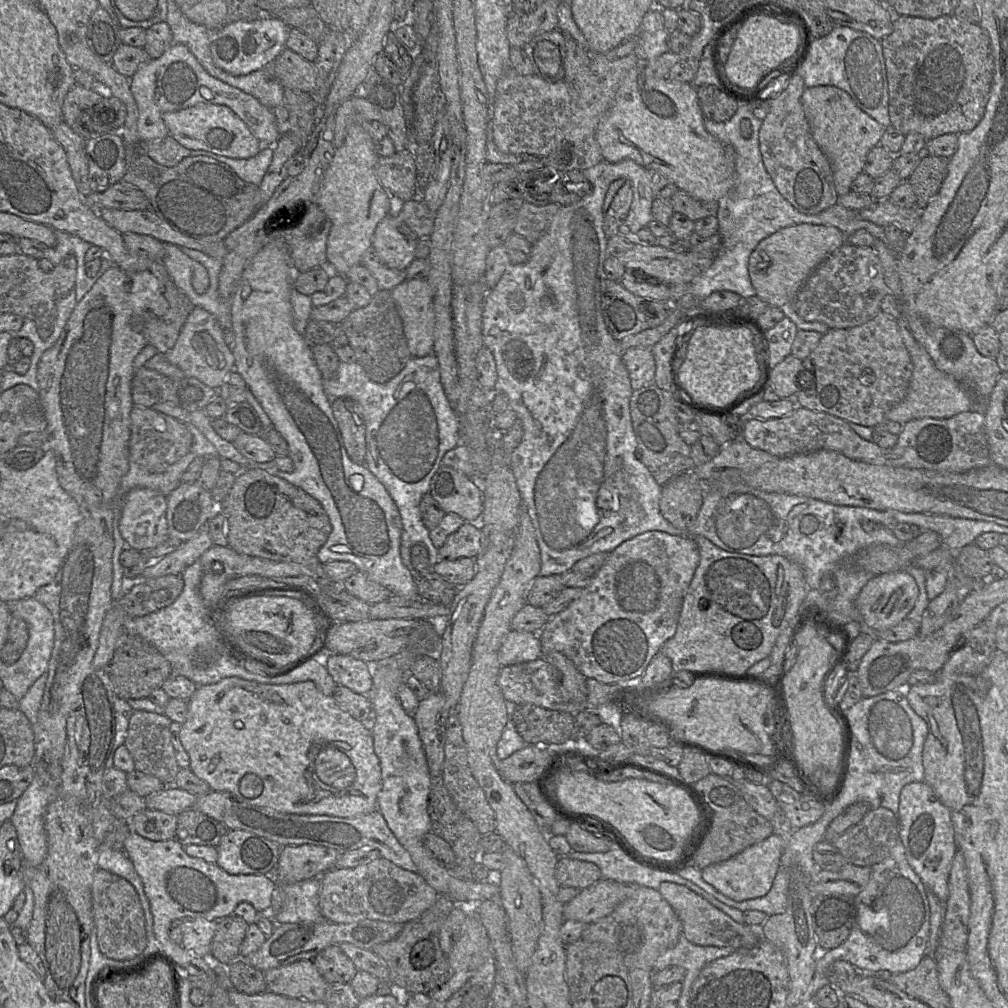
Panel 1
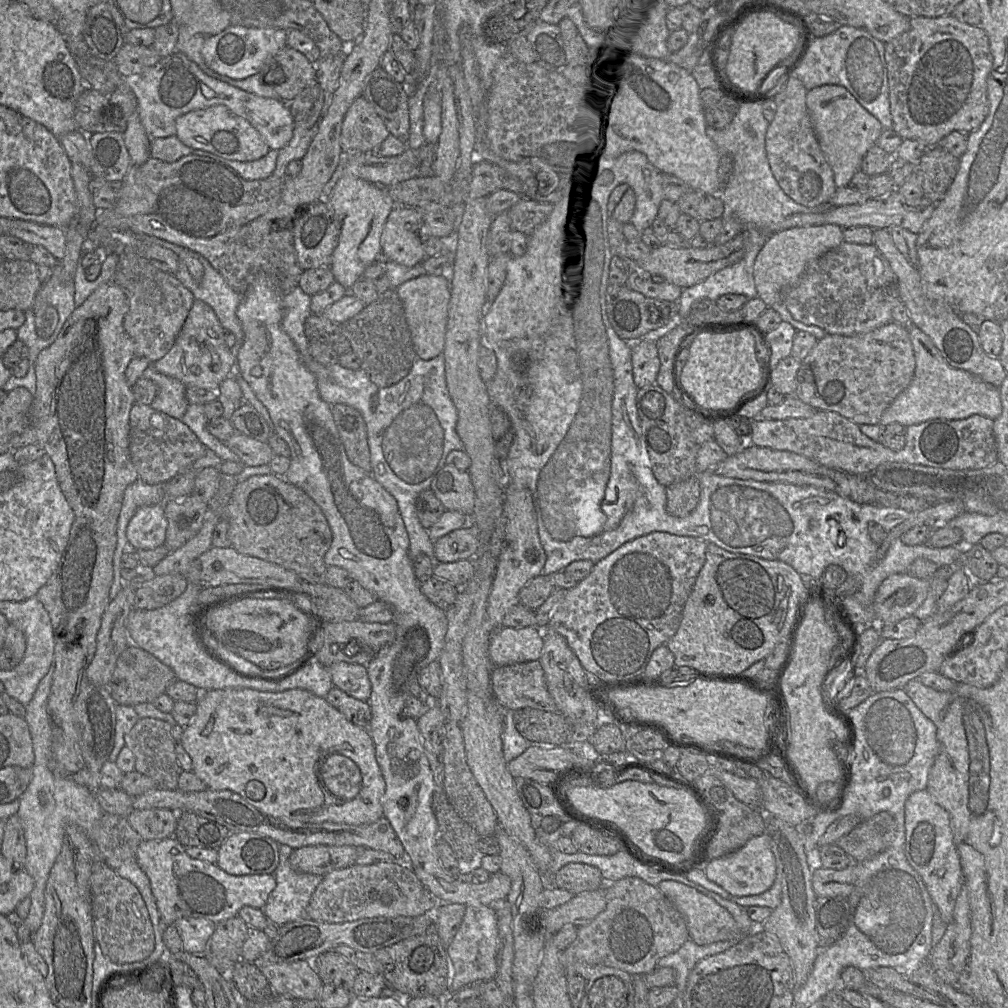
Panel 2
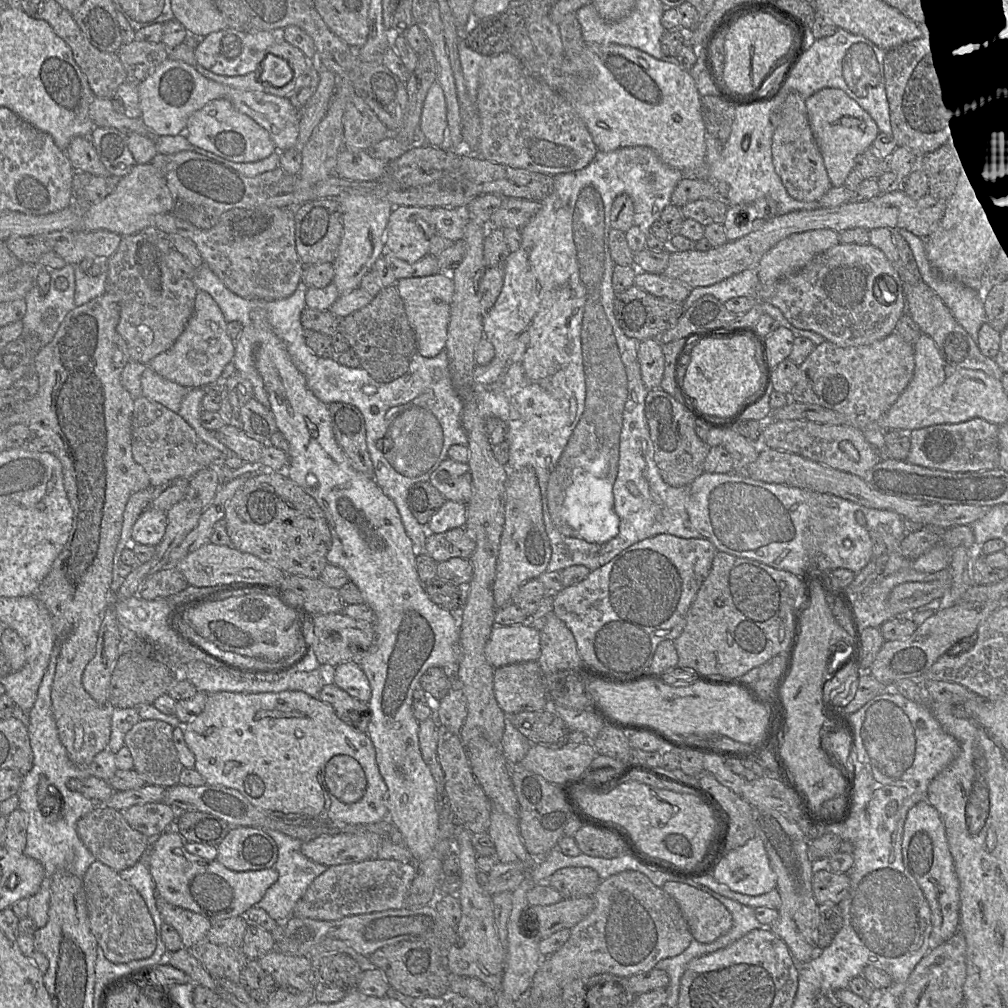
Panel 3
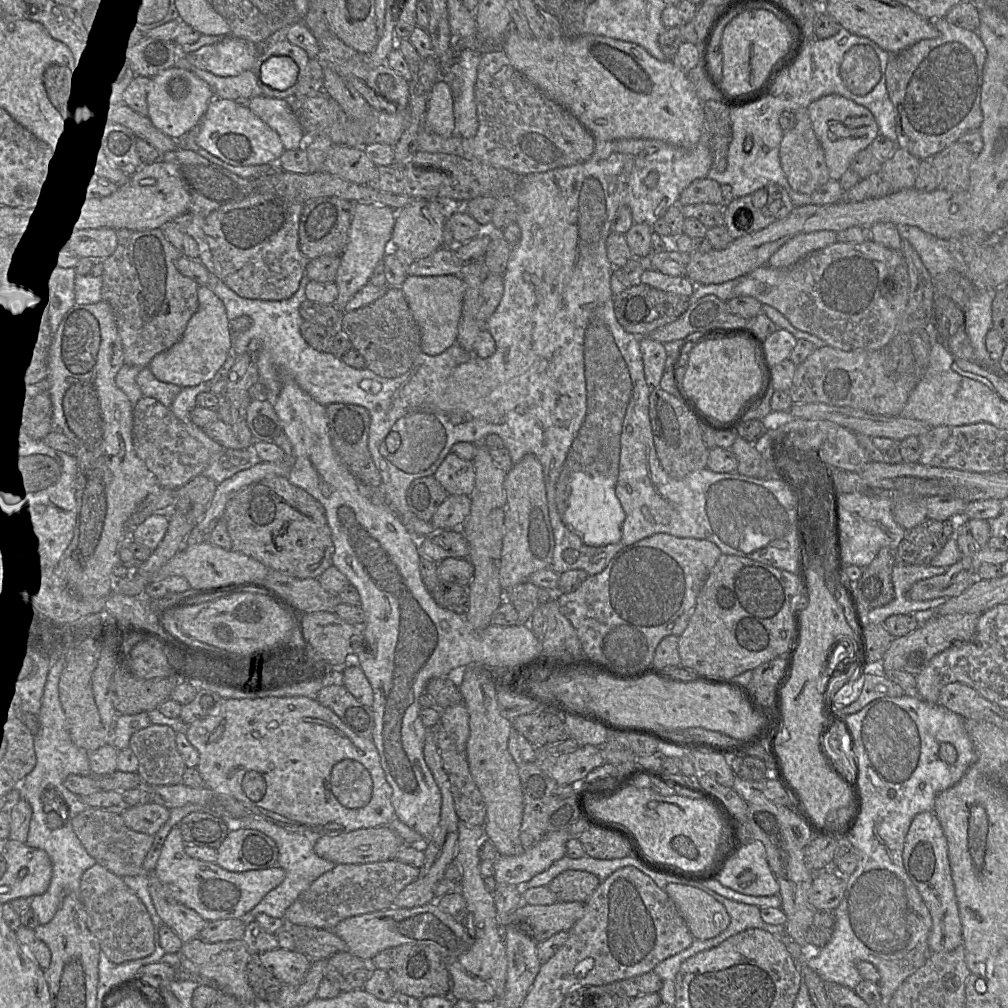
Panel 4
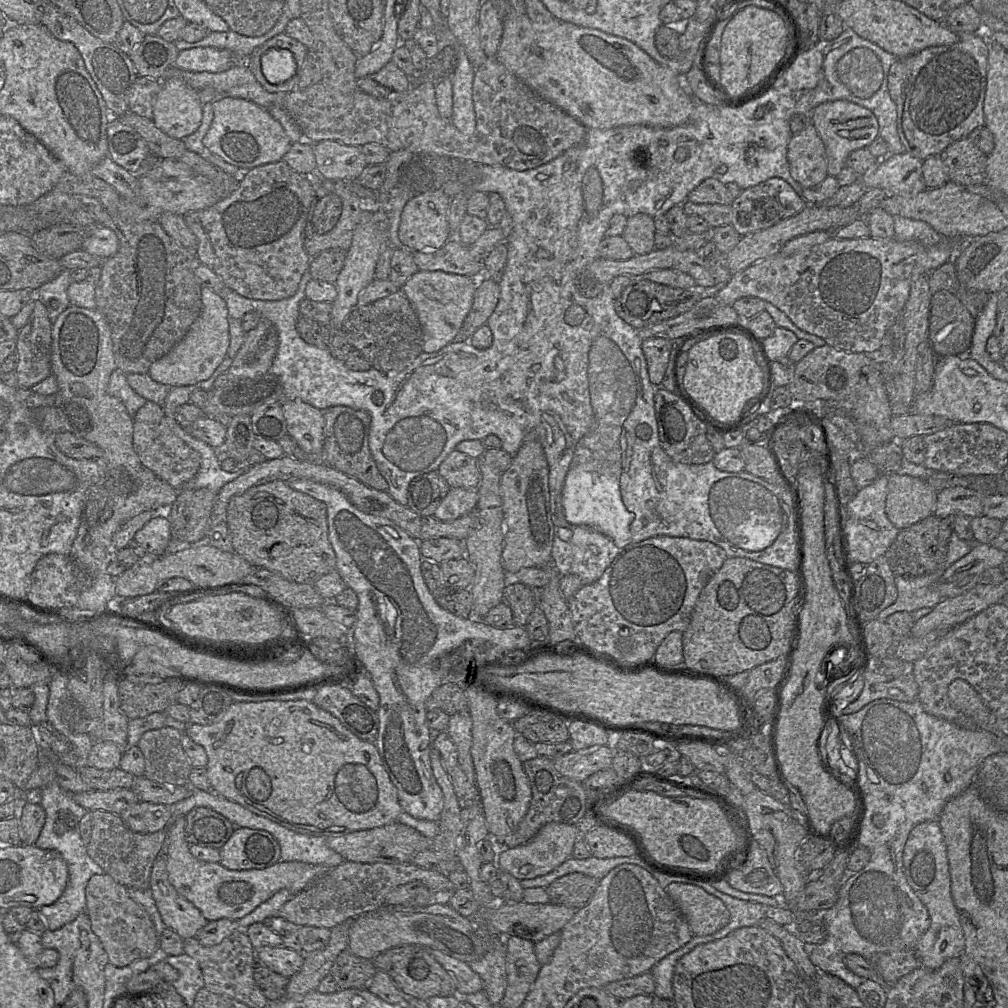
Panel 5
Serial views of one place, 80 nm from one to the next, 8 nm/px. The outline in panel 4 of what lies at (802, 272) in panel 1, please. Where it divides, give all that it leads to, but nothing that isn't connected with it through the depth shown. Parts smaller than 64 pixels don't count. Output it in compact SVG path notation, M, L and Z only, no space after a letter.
M828 230L799 234L783 244L769 259L768 266L787 268L807 256L837 242L837 233Z

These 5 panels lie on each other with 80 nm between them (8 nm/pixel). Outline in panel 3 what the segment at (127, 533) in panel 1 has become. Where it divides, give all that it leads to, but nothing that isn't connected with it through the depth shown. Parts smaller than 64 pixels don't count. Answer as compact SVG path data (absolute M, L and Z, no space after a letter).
M153 508L144 510L133 525L131 543L156 547L167 527L166 513Z

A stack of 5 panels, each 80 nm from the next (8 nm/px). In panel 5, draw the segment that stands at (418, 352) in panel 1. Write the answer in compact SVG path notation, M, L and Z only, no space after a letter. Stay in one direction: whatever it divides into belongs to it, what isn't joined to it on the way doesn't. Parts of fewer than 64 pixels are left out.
M417 271L401 290L414 308L422 328L423 352L437 352L453 342L470 312L478 278L443 271Z

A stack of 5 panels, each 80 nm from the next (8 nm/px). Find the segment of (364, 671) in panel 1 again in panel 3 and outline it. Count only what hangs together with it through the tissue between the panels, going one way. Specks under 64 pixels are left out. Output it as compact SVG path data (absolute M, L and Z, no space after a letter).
M357 661L344 662L334 667L332 683L361 702L368 703L370 700L370 684Z

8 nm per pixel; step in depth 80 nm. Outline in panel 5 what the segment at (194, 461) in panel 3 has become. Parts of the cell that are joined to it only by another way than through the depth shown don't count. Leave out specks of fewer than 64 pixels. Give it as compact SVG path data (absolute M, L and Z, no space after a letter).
M147 401L133 417L133 448L143 466L173 488L181 489L184 484L198 473L201 465L201 456L173 433L173 425L175 424L176 421L166 415L163 406Z

